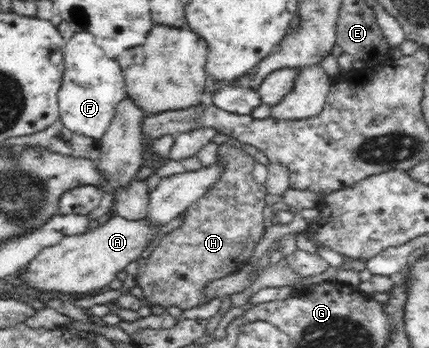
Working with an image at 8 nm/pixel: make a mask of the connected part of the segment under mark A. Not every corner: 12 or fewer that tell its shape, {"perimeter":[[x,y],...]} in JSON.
{"perimeter":[[110,214],[45,247],[16,277],[40,293],[90,295],[160,227]]}

